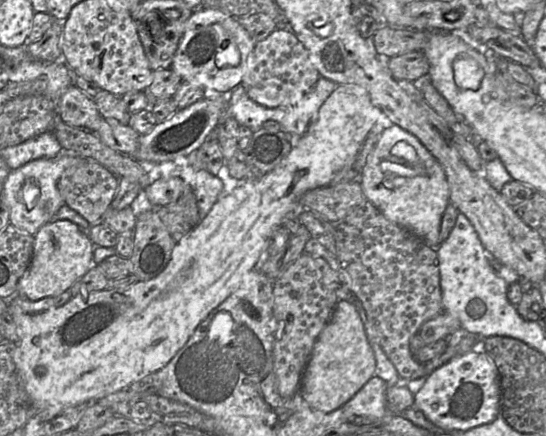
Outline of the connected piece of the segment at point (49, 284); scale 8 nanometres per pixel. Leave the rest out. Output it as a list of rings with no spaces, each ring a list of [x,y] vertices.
[[[52,219],[45,223],[34,234],[31,263],[18,281],[16,295],[37,301],[68,290],[94,265],[94,247],[90,237],[69,220]]]

